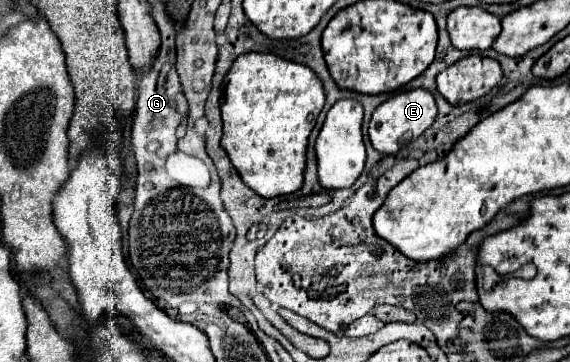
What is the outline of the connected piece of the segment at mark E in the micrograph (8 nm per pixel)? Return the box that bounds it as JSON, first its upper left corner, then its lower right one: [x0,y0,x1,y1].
[368,89,436,155]

